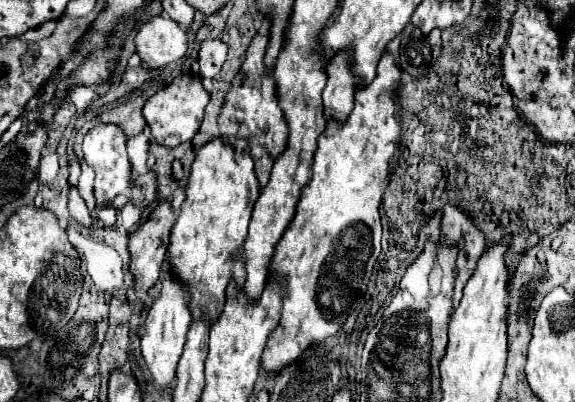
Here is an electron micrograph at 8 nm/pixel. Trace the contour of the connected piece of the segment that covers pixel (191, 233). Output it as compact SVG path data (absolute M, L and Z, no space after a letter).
M215 137L197 151L185 187L187 197L169 241L169 263L177 277L189 285L193 295L191 313L195 319L205 317L209 323L217 321L225 305L225 289L231 277L239 287L245 285L245 271L239 269L239 265L245 263L235 259L235 253L247 241L247 227L259 191L261 187L247 139Z

